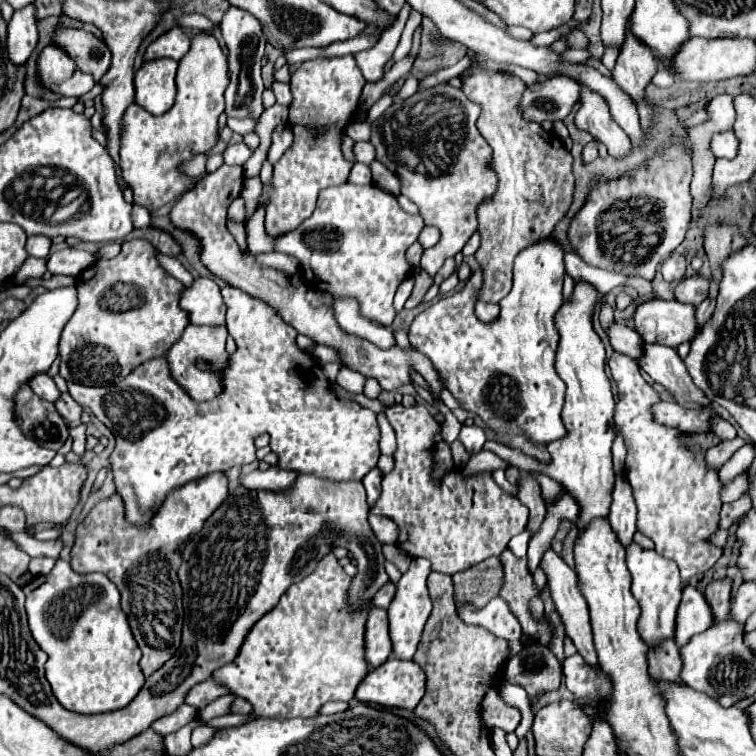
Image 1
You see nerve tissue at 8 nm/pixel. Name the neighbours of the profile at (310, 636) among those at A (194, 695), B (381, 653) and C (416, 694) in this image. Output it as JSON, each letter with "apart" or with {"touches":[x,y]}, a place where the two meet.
{"A":{"touches":[220,684]},"B":{"touches":[363,639]},"C":{"touches":[361,681]}}

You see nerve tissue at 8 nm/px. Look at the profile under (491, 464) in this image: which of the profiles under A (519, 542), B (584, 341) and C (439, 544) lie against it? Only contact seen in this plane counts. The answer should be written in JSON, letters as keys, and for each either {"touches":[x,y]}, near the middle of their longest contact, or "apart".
{"A":"apart","B":{"touches":[497,455]},"C":{"touches":[473,474]}}

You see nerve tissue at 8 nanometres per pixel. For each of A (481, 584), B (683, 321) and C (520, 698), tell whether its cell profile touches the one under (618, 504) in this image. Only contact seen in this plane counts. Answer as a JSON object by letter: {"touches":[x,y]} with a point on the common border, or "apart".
{"A":"apart","B":"apart","C":"apart"}

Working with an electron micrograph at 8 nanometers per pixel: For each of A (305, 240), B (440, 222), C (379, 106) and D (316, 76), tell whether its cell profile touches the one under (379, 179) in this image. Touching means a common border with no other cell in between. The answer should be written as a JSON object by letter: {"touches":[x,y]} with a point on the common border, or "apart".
{"A":{"touches":[383,189]},"B":{"touches":[391,171]},"C":"apart","D":"apart"}

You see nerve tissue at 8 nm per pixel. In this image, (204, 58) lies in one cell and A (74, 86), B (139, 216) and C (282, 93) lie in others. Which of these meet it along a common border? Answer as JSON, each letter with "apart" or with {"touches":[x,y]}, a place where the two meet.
{"A":"apart","B":{"touches":[141,206]},"C":"apart"}

